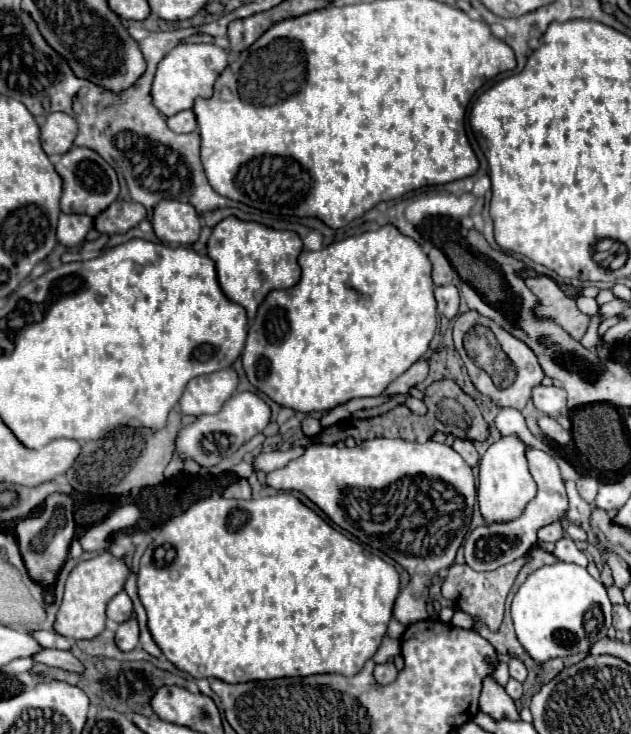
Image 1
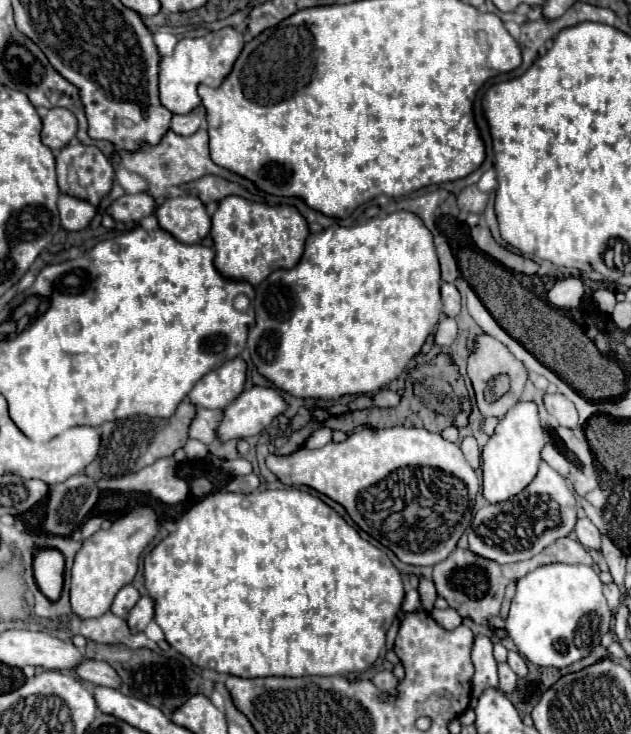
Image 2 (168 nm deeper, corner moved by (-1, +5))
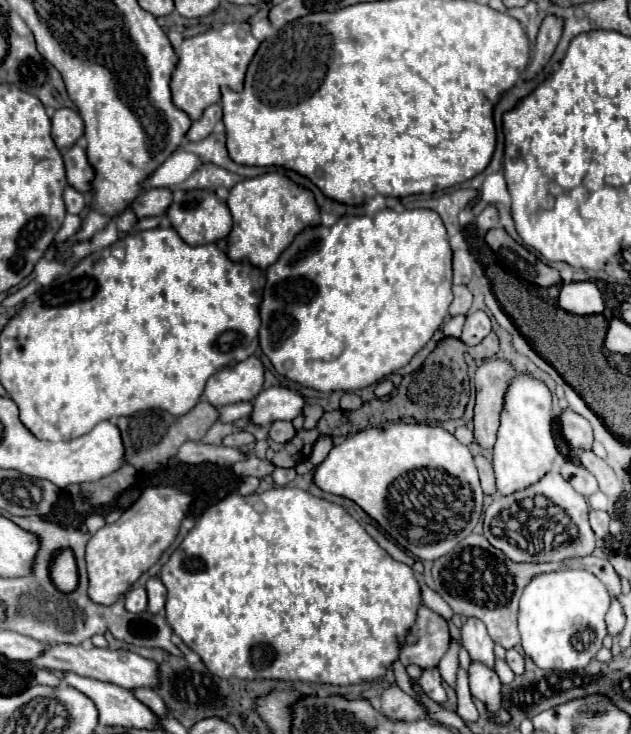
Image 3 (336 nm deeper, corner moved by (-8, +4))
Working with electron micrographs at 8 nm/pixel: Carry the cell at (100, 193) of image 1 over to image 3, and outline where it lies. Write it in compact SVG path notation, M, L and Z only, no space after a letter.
M78 145L70 147L64 151L64 165L66 165L66 179L68 183L80 191L80 193L88 193L90 191L90 183L94 177L94 169L86 159L86 151Z

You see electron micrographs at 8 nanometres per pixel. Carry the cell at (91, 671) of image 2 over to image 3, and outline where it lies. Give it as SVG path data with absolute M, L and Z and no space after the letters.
M136 689L134 695L136 695L136 699L140 699L154 715L158 715L158 717L168 717L168 715L170 715L166 703L162 701L162 697L160 697L158 693L154 693L154 691L150 691L150 689Z

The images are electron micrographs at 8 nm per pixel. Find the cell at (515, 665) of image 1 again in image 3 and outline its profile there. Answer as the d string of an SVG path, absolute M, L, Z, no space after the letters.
M508 649L508 651L506 651L506 663L510 665L510 669L512 669L516 675L524 673L524 657L522 657L516 649Z

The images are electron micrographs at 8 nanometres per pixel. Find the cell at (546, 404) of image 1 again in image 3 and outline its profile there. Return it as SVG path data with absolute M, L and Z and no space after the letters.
M566 409L560 415L560 421L562 421L562 433L564 433L566 441L572 445L572 449L576 449L576 451L592 449L592 443L594 443L592 427L582 415L574 413L572 409Z

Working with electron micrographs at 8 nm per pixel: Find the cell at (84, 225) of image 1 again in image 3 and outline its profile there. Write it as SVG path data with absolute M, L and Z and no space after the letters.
M70 185L64 189L64 203L66 203L68 213L74 213L74 215L80 215L86 209L84 195L80 191L76 191L74 187L70 187Z

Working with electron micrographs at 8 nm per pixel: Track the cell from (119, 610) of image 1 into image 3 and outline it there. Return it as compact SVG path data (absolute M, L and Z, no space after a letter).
M134 587L126 593L126 609L130 613L142 613L148 607L148 597L144 587Z

